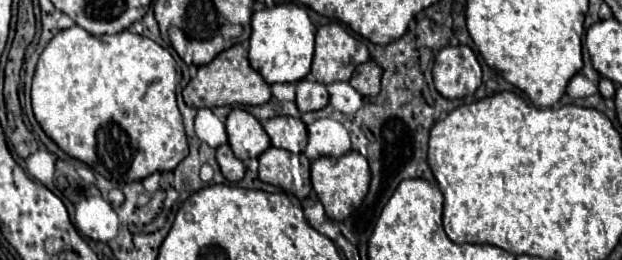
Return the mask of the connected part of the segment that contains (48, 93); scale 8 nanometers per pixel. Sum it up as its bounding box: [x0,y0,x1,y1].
[31,24,187,182]

